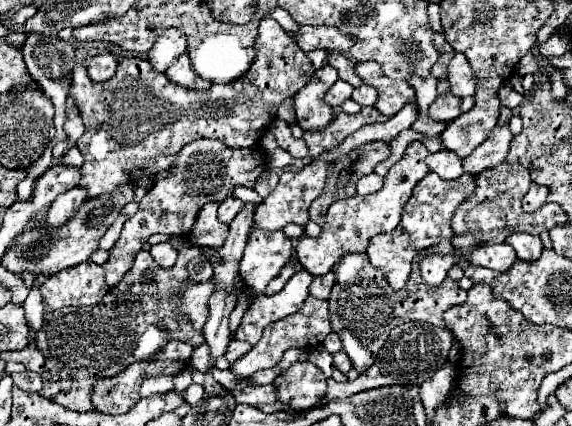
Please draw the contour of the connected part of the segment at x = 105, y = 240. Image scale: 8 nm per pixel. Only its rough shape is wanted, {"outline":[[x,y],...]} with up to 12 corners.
{"outline":[[120,215],[102,237],[100,249],[112,249],[128,217]]}

